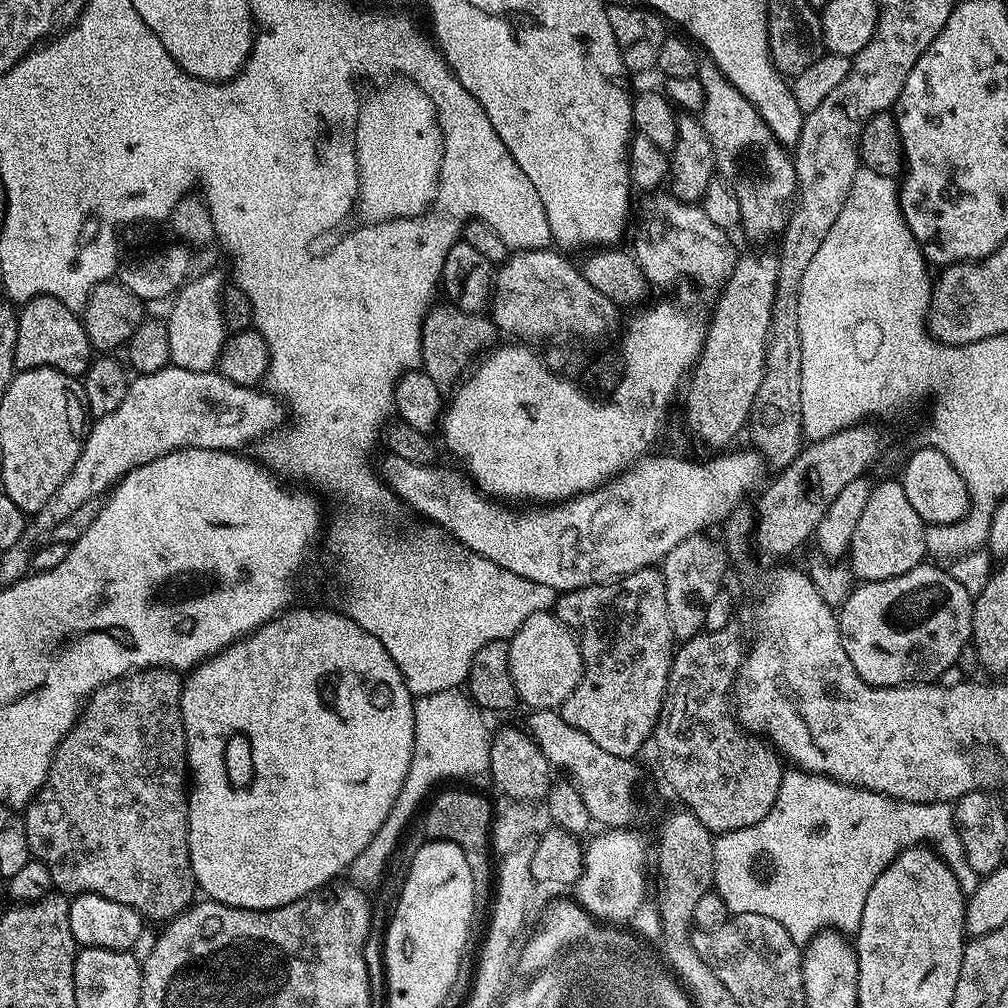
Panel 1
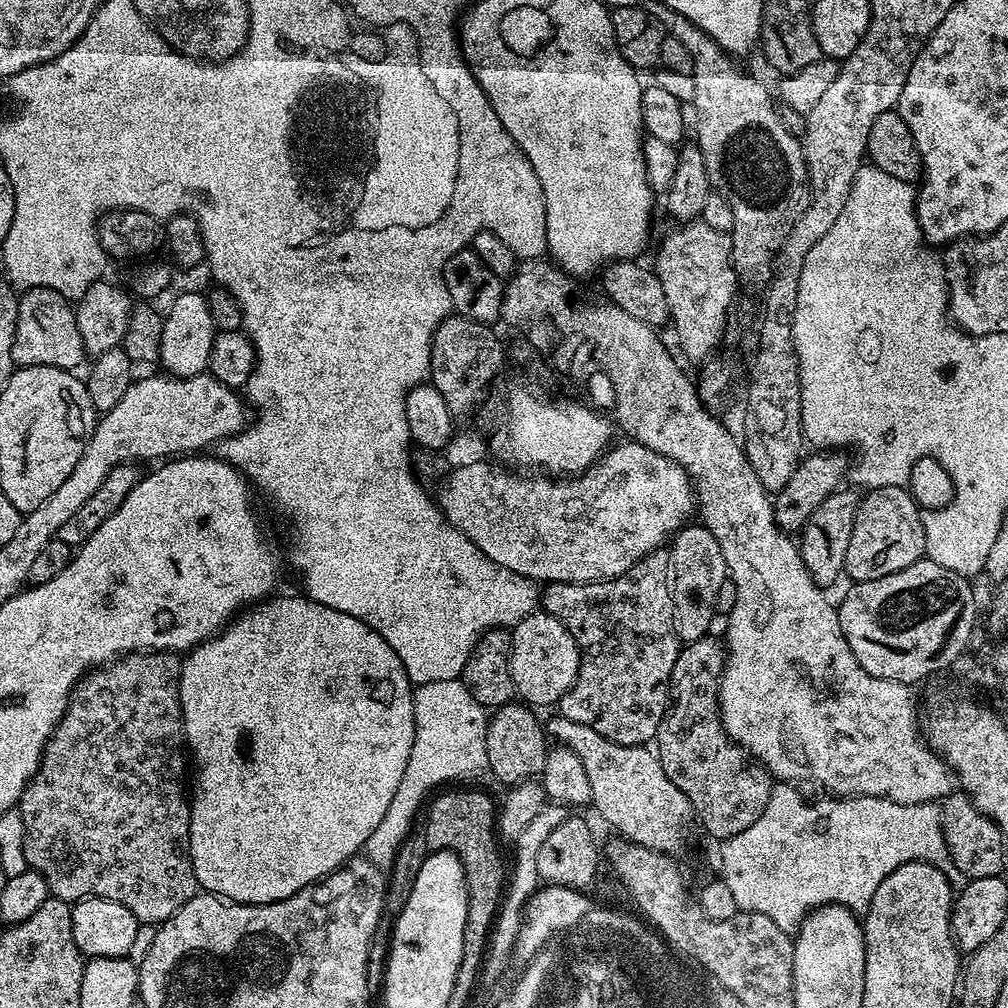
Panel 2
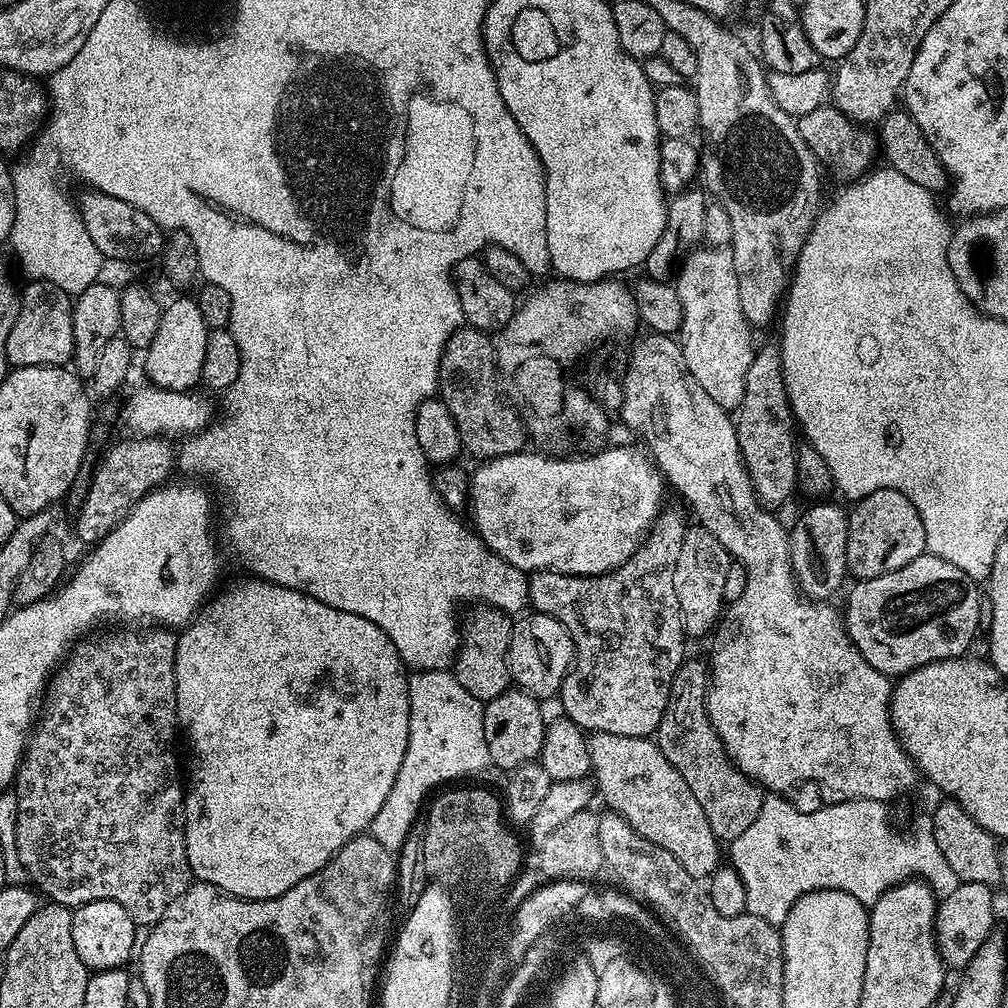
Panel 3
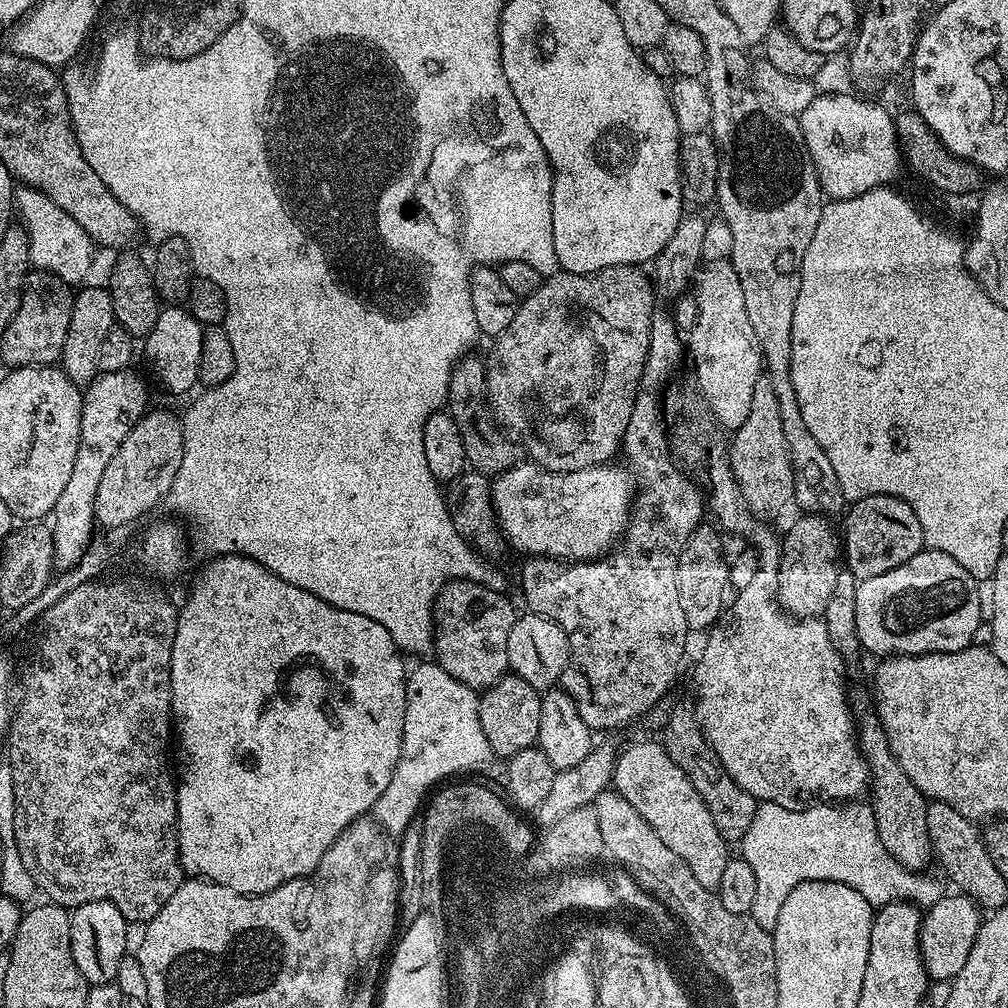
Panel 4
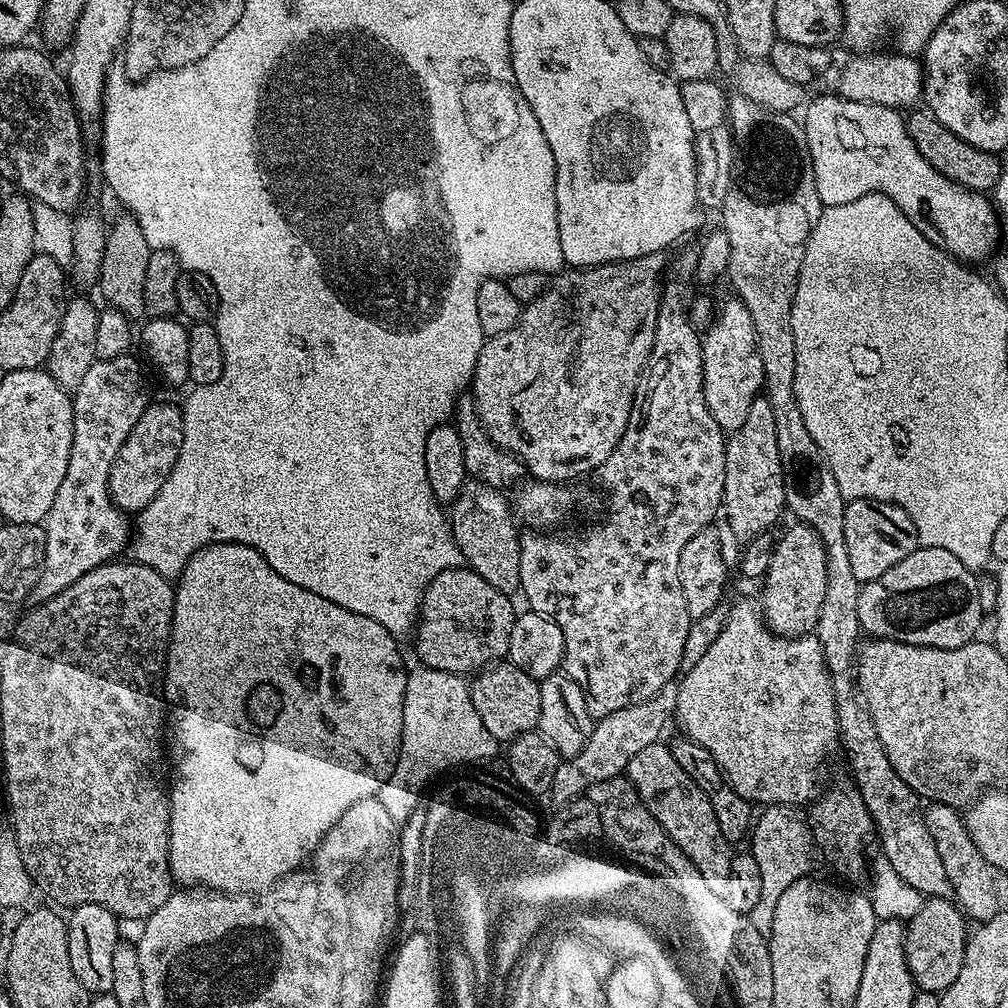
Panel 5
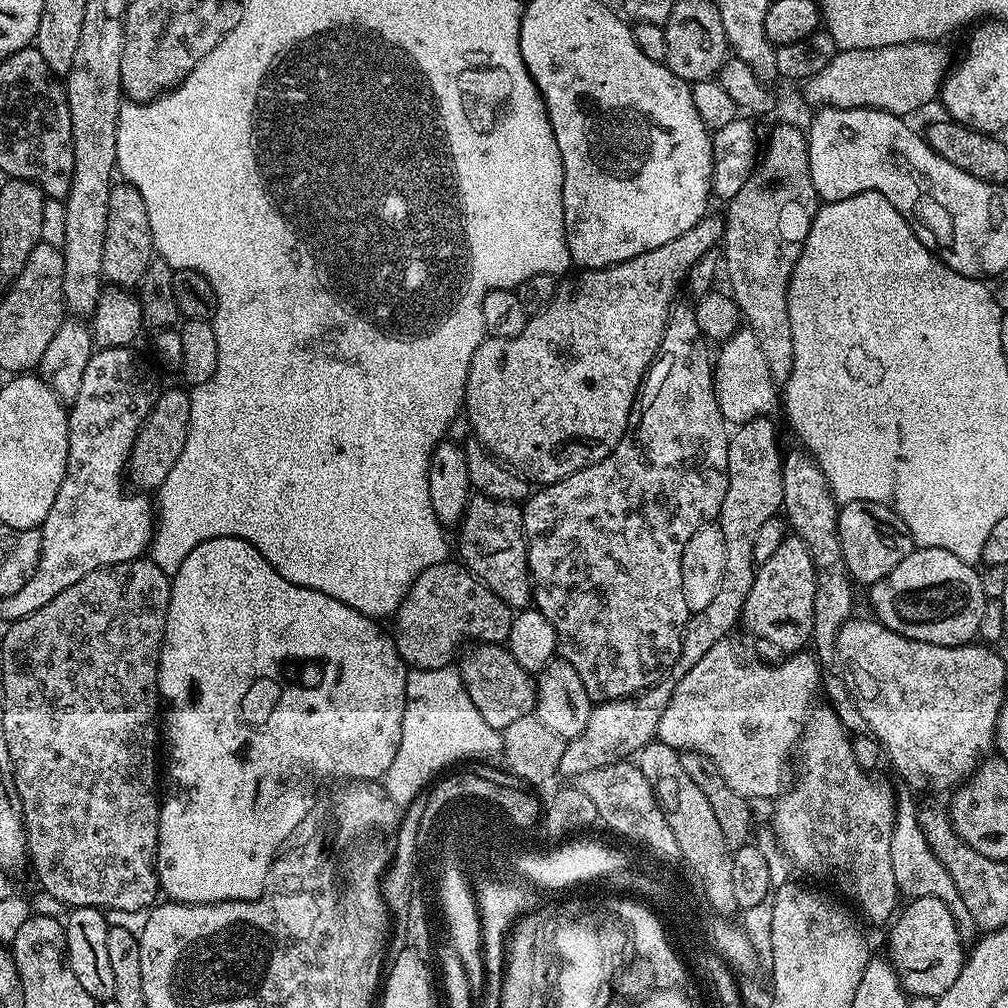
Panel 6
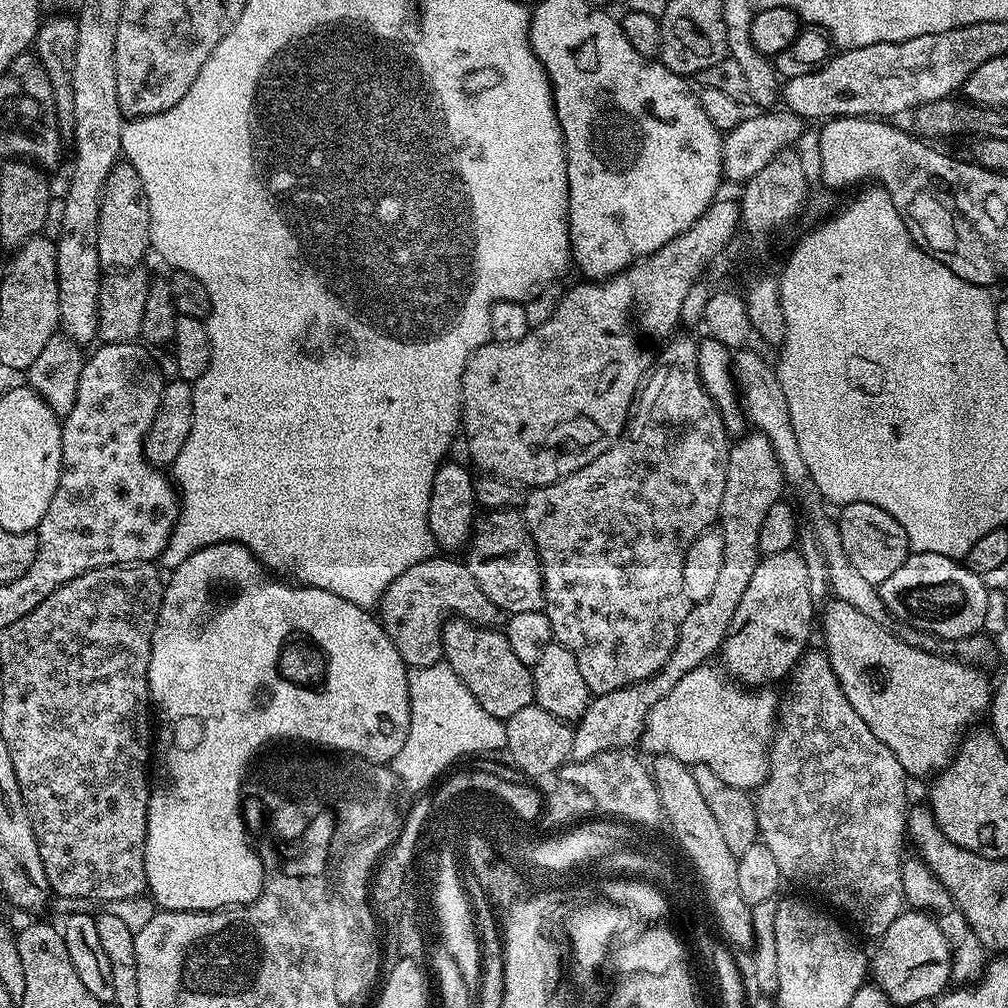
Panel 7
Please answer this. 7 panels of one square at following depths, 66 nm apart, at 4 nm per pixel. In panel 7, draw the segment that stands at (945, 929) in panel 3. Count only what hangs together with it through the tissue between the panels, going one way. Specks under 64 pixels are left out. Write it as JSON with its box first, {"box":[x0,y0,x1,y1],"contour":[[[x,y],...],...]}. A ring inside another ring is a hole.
{"box":[870,910,952,1006],"contour":[[[905,910],[879,937],[876,956],[870,960],[870,976],[893,1005],[911,1006],[923,1000],[935,1001],[952,980],[952,947],[942,934],[940,921],[924,910]]]}

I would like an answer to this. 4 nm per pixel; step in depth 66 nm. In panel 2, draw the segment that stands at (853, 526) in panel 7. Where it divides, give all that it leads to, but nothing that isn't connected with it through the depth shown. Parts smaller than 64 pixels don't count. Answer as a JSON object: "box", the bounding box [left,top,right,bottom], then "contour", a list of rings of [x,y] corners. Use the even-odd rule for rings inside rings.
{"box":[843,486,926,582],"contour":[[[886,486],[865,491],[856,511],[854,526],[850,530],[850,546],[846,546],[843,575],[849,576],[849,581],[852,582],[886,578],[886,574],[906,570],[906,566],[925,559],[925,546],[926,534],[924,533],[922,509],[907,487]]]}

